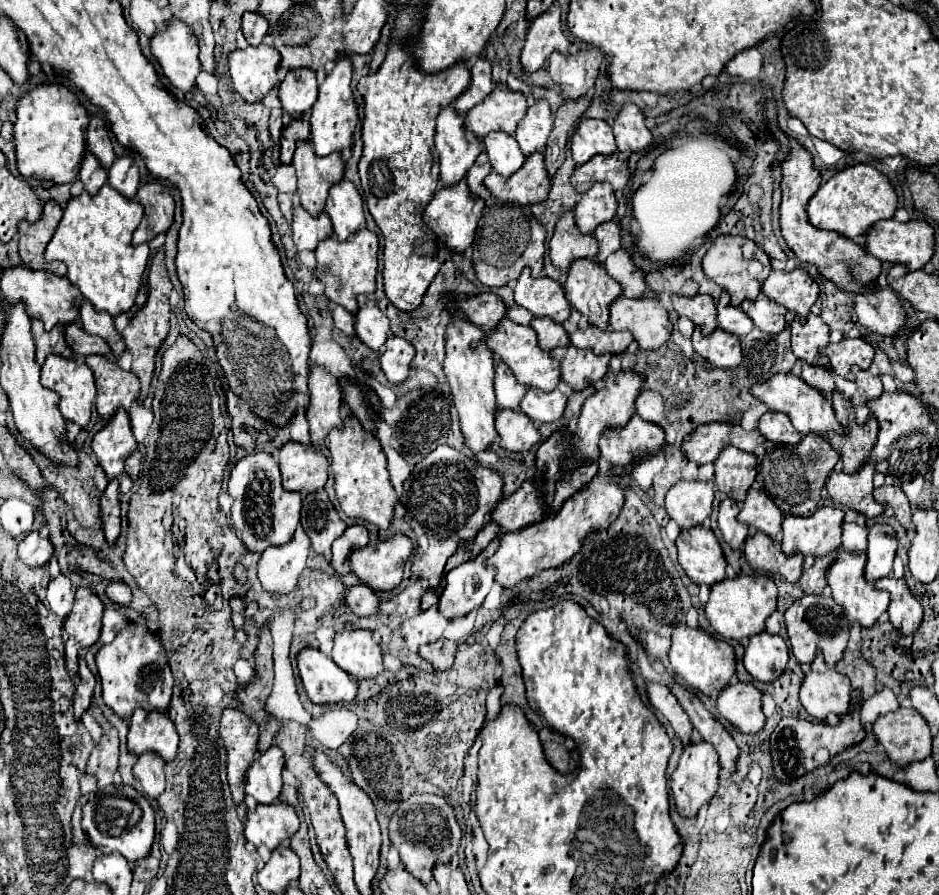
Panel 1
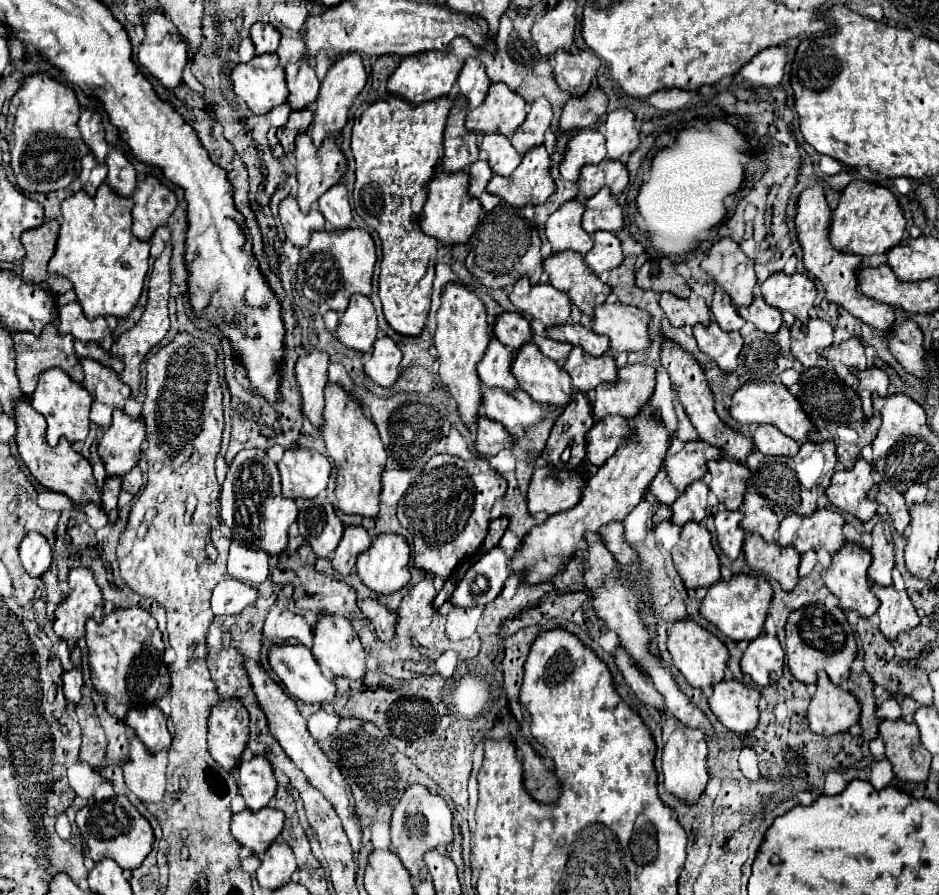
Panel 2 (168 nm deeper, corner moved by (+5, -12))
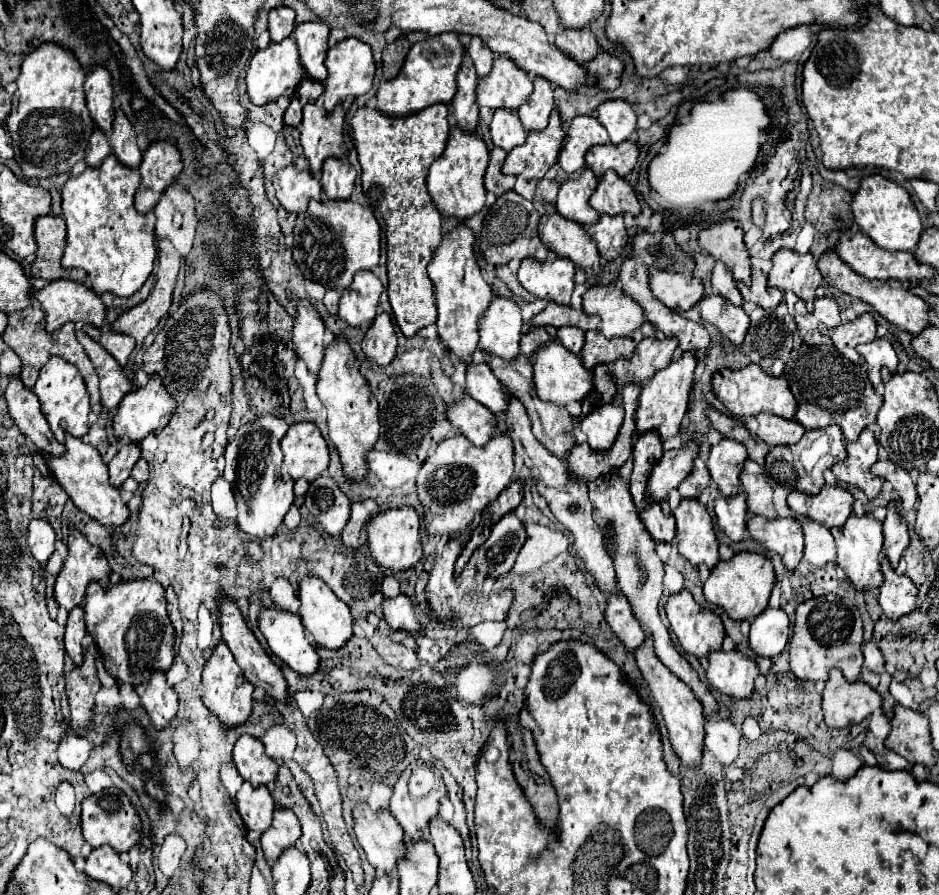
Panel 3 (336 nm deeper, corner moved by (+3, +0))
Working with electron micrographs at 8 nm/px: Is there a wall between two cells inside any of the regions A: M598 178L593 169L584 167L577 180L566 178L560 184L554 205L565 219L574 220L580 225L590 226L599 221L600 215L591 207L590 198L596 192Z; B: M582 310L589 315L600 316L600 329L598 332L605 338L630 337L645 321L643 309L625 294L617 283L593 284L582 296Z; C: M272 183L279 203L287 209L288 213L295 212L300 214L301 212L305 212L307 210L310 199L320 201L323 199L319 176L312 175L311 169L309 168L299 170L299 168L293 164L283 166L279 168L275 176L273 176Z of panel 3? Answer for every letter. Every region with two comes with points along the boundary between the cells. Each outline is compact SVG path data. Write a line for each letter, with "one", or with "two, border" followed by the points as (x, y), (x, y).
A: one
B: one
C: one

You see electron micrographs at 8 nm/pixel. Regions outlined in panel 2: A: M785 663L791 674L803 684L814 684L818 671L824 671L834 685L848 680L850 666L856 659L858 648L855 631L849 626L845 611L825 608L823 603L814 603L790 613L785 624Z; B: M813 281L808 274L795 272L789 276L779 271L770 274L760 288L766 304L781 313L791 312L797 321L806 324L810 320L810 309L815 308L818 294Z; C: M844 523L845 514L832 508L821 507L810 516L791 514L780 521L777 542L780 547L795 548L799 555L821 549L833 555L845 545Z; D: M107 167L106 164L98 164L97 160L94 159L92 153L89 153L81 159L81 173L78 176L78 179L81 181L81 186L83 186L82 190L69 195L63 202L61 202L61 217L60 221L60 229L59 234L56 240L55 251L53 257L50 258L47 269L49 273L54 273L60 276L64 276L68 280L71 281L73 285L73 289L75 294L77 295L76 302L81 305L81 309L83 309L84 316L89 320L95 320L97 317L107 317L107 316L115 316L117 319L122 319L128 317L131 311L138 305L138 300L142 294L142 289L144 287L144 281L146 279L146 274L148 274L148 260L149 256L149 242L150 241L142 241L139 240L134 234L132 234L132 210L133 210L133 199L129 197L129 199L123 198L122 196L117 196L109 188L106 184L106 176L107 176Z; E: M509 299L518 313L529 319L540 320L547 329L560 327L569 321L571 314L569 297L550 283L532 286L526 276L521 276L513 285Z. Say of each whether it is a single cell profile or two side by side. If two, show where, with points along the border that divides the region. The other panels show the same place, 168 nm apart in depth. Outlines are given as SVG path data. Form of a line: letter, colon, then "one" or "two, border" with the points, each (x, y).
A: one
B: one
C: one
D: two, border (105, 183), (96, 190), (92, 197), (82, 190)
E: one

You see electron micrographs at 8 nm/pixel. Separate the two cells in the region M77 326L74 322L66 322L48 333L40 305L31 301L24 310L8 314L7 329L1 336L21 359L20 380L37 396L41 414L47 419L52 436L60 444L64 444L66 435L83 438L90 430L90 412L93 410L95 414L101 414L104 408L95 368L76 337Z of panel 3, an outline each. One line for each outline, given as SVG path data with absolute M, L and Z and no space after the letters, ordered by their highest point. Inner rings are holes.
M31 301L30 305L24 308L24 310L8 314L7 329L4 334L2 334L1 338L21 359L22 372L20 374L20 380L26 388L33 389L33 386L35 386L38 380L41 368L45 366L51 357L59 356L63 358L63 360L67 360L67 362L74 364L79 370L87 390L89 391L93 412L95 412L95 414L101 414L104 407L101 404L100 382L95 373L95 368L93 367L91 359L89 359L87 352L85 352L83 346L77 340L77 326L78 324L74 322L66 322L62 327L56 328L54 332L48 333L45 330L44 314L40 305L38 305L36 301Z
M59 356L51 357L41 368L38 380L33 386L33 394L37 396L41 414L47 419L52 436L57 442L64 444L66 435L83 438L90 430L89 414L92 411L90 394L79 370Z

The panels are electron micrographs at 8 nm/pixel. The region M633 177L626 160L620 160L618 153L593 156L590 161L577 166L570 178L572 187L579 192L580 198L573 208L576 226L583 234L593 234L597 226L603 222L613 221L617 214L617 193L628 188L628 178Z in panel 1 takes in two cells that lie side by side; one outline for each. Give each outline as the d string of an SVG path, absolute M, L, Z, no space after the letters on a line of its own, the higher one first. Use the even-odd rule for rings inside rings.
M618 153L593 156L590 161L577 166L570 178L576 192L585 193L595 182L611 184L615 192L628 188L628 178L633 177L626 160L620 160Z
M595 182L580 198L573 208L576 226L583 234L593 234L603 222L613 221L617 214L617 192L611 184Z

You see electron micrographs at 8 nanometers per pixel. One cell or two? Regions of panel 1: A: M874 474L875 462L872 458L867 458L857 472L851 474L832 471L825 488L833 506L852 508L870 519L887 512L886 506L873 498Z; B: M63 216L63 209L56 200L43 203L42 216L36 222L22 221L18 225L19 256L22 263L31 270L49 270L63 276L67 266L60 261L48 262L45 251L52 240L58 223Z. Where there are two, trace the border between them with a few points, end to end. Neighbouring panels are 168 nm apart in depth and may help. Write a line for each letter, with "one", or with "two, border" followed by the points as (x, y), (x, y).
A: one
B: one

